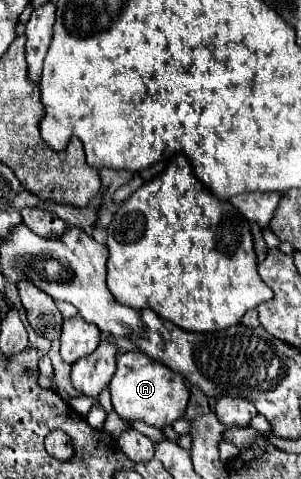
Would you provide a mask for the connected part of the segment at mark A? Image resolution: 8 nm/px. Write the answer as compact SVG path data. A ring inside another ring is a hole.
M128 351L118 357L118 367L110 381L110 393L112 393L114 411L124 421L138 419L154 427L172 425L176 419L184 417L190 399L190 389L186 385L184 375L168 369L160 361L154 361L138 351Z

